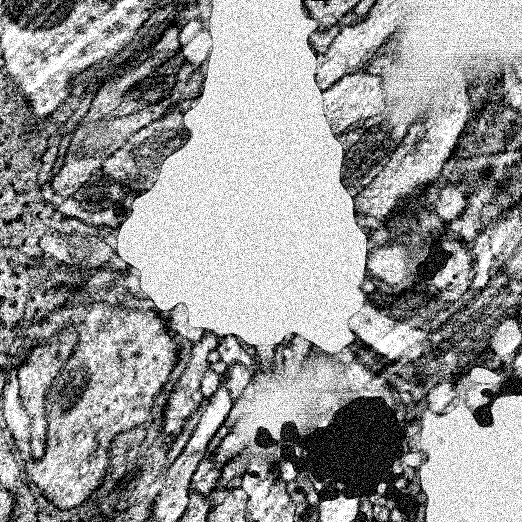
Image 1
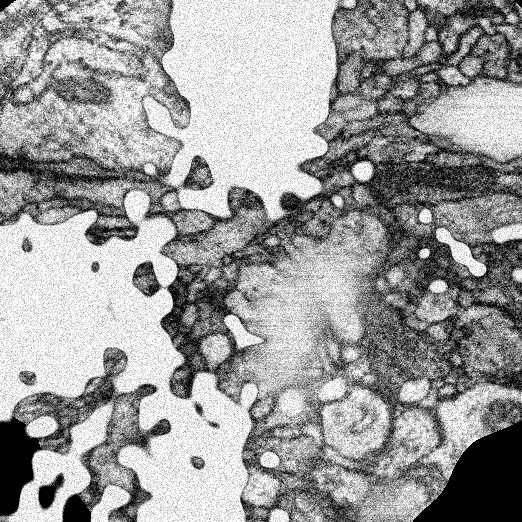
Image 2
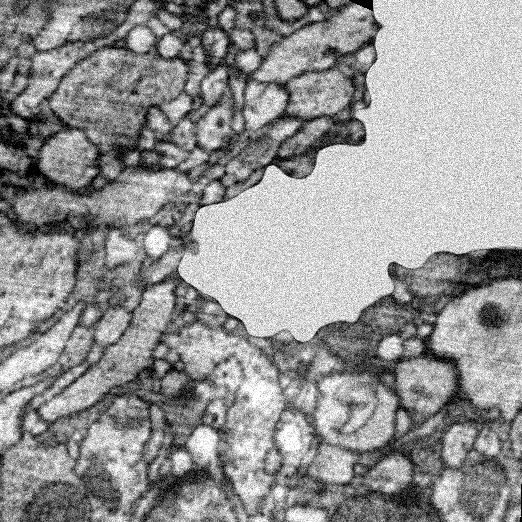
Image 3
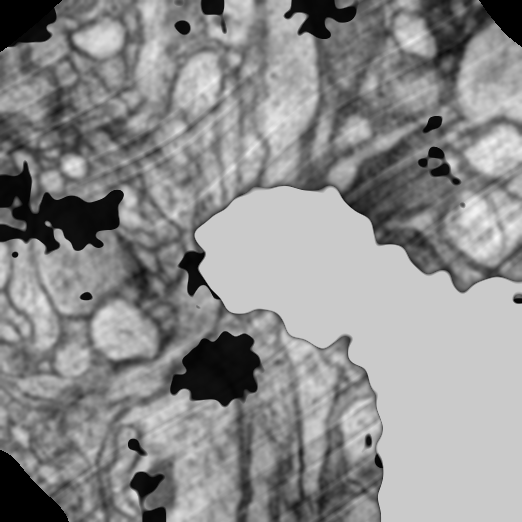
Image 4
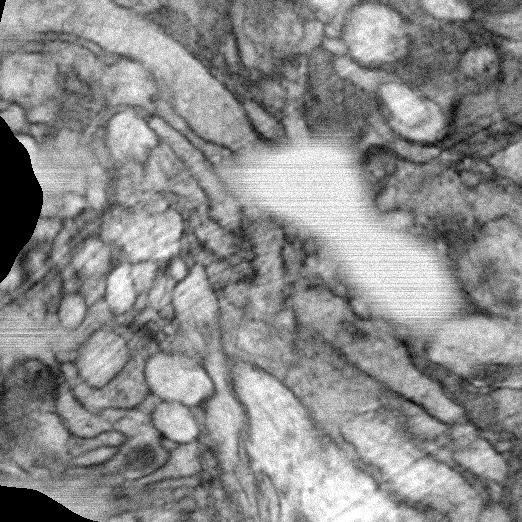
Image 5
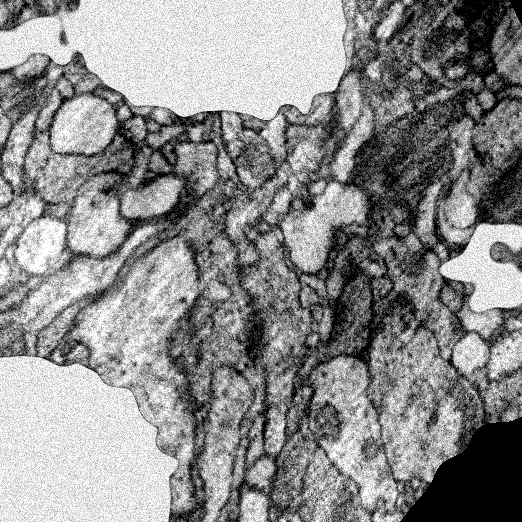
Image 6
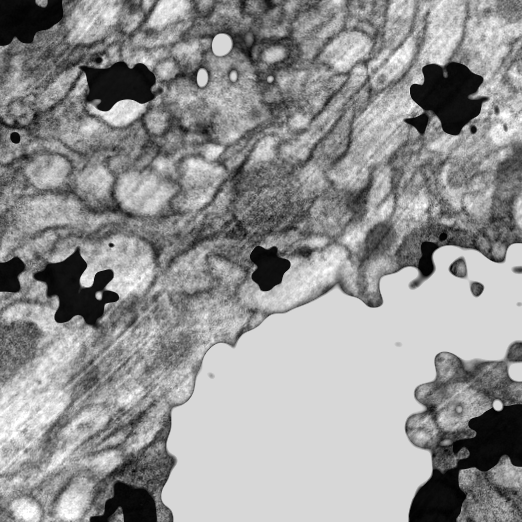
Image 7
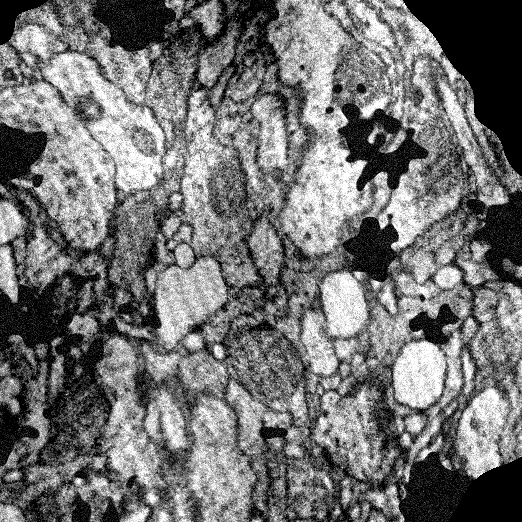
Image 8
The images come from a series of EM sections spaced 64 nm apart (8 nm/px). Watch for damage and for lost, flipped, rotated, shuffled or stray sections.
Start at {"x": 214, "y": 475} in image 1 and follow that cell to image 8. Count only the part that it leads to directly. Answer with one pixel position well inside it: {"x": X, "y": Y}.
{"x": 217, "y": 56}

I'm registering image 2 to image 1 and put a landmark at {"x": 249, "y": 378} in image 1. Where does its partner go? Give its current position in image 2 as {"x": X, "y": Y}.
{"x": 204, "y": 231}

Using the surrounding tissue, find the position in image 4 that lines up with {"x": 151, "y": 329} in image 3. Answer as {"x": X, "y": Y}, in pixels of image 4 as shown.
{"x": 310, "y": 350}

